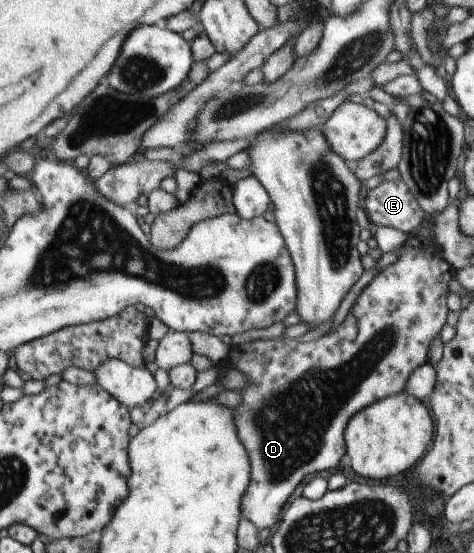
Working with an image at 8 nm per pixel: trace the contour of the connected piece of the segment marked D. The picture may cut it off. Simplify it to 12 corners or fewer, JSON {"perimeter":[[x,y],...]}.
{"perimeter":[[406,234],[346,319],[231,346],[242,518],[278,521],[344,431],[400,393],[454,276]]}

